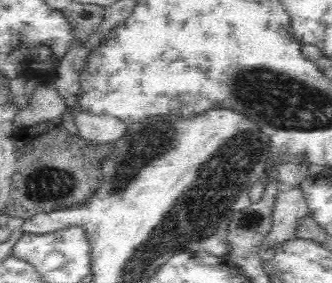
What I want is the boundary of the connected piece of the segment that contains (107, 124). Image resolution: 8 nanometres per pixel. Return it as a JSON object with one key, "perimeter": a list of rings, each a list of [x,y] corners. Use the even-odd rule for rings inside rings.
{"perimeter":[[[79,108],[69,112],[74,115],[77,124],[76,134],[83,140],[93,142],[94,144],[111,144],[121,140],[127,134],[125,121],[113,116],[93,116],[83,113]]]}

